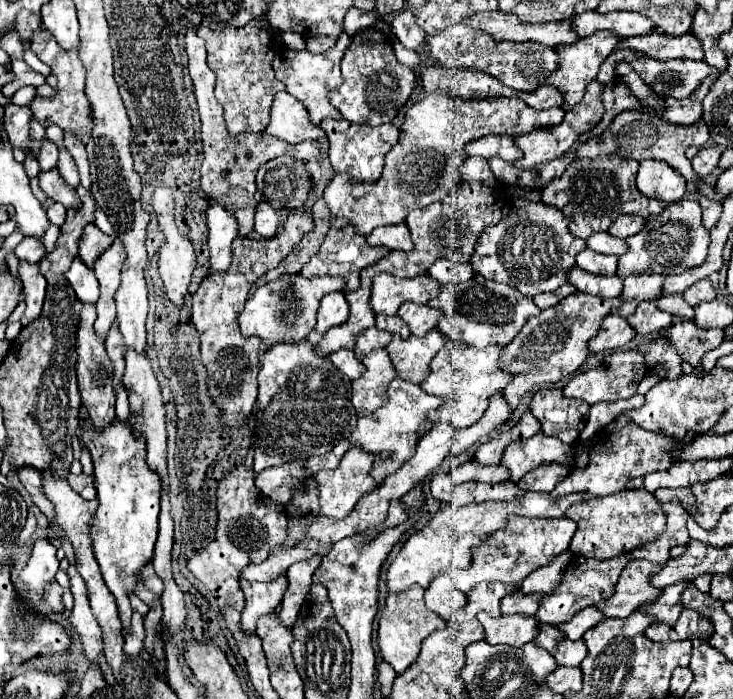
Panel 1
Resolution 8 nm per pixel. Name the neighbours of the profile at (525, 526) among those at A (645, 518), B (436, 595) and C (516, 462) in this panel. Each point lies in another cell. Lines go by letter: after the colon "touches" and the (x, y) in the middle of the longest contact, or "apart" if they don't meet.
A: touches (574, 522)
B: touches (456, 586)
C: apart

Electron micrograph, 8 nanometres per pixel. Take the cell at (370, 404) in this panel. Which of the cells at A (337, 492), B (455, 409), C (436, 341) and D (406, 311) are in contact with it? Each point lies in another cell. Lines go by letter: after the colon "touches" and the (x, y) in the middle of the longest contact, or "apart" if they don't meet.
A: apart
B: apart
C: touches (391, 361)
D: apart

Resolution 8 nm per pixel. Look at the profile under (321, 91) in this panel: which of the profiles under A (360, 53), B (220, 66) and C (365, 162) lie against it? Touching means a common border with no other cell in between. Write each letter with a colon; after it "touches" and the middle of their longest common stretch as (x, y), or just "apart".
A: touches (342, 81)
B: touches (274, 72)
C: touches (330, 118)

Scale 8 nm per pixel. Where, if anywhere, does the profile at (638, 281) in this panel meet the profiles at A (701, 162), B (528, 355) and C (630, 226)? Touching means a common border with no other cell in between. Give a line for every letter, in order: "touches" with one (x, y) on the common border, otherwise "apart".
A: apart
B: touches (616, 307)
C: apart

